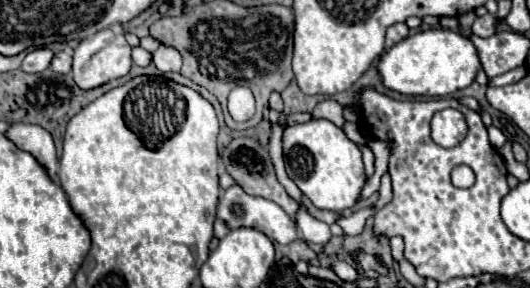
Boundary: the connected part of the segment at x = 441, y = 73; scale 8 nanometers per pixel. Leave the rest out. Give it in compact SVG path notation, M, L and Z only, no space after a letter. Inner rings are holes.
M429 29L393 45L385 51L377 63L377 69L383 77L385 87L399 91L403 95L429 95L429 97L445 97L459 89L469 87L477 73L481 71L479 53L473 41L461 33L451 29Z

